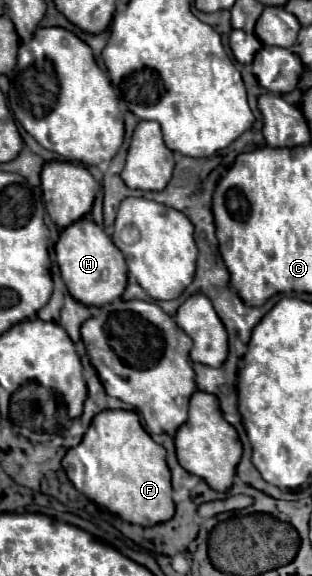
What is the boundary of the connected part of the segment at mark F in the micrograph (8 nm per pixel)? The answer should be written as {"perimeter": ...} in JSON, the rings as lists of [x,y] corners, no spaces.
{"perimeter":[[[107,409],[93,417],[81,443],[67,451],[63,469],[75,489],[97,505],[107,507],[127,523],[151,527],[169,521],[175,513],[171,473],[165,457],[167,451],[141,427],[141,419],[135,411]]]}

